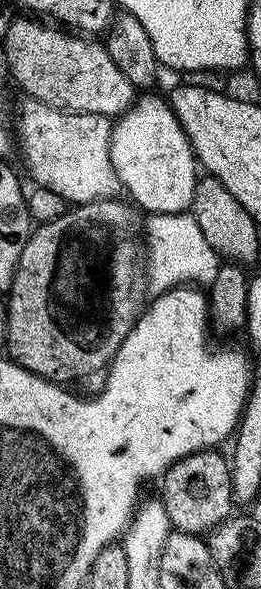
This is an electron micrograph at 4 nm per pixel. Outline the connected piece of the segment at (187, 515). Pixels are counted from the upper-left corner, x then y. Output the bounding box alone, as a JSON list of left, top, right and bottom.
[159,450,234,536]

